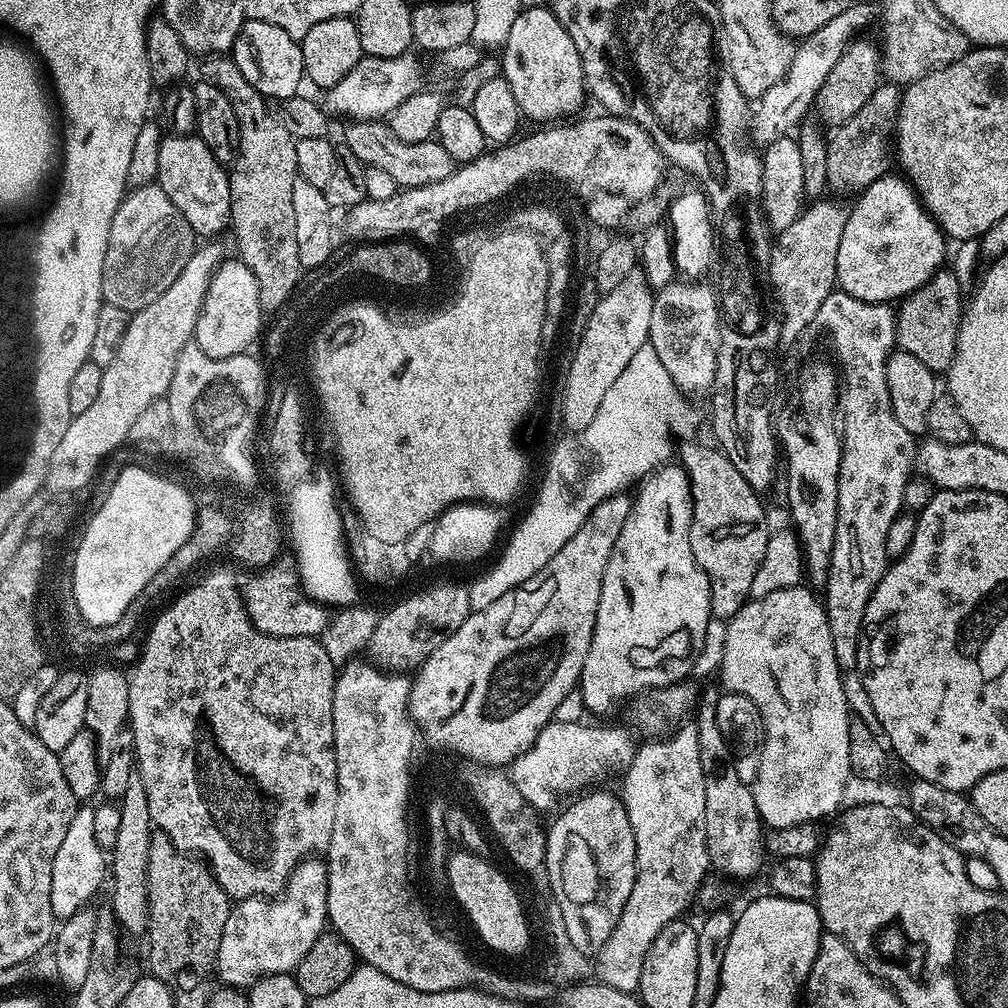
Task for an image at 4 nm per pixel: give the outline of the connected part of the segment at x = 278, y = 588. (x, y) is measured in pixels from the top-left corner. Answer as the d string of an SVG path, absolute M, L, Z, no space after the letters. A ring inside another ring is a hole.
M281 562L271 571L264 572L259 580L255 580L248 589L248 602L252 609L252 615L249 617L252 619L252 625L268 636L320 638L330 621L329 609L307 596L301 588L297 569L291 563L288 565L288 562Z

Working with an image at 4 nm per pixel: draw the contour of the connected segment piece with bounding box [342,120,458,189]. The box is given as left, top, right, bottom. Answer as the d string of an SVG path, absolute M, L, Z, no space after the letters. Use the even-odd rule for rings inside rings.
M358 120L347 126L349 128L344 132L343 147L349 148L366 166L386 170L386 174L390 174L401 189L442 182L442 178L450 178L450 174L458 167L456 160L446 152L446 146L442 146L439 139L404 142L384 120Z

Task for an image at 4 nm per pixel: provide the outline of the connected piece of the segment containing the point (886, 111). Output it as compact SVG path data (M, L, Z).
M881 82L877 84L874 94L854 118L835 129L836 132L828 140L826 154L826 170L828 171L828 188L836 192L852 192L859 194L875 182L879 176L885 175L888 168L888 152L893 151L894 133L896 131L896 115L900 113L901 89L895 84Z

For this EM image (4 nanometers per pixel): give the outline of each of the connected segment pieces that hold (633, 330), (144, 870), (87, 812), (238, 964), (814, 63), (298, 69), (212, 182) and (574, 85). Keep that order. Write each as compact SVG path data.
M637 266L633 272L626 274L620 285L614 286L614 290L603 293L599 297L600 301L592 308L592 313L588 316L588 321L583 321L583 328L586 330L586 334L582 336L584 344L580 344L571 353L570 362L572 365L568 368L568 377L564 380L564 424L565 429L576 431L578 429L590 426L590 418L594 418L594 414L598 414L598 406L602 406L602 398L606 398L606 390L610 390L610 386L614 386L614 382L618 379L618 374L622 374L622 370L626 370L626 366L630 366L630 358L634 358L634 354L638 354L638 350L642 350L649 343L648 331L650 330L650 314L652 313L652 302L654 299L654 289L648 282L648 278L644 273L643 267Z
M139 771L130 774L126 794L119 797L120 822L118 839L110 850L110 888L112 884L111 915L125 933L143 933L148 926L148 855L154 825L150 818L150 806L146 802L146 786L142 786Z
M77 807L74 818L70 818L70 830L62 837L62 846L58 846L58 854L54 854L54 870L50 874L50 906L58 918L73 916L75 912L85 911L92 900L92 895L106 884L106 852L98 846L94 838L94 807Z
M304 858L296 865L296 868L288 875L288 883L284 885L279 894L273 895L269 898L265 896L247 896L245 900L233 903L232 912L226 918L226 926L222 930L222 938L220 945L216 951L215 969L225 976L227 983L232 986L251 986L265 974L274 972L291 973L302 962L302 958L306 958L306 950L310 950L310 946L314 946L314 942L318 942L318 938L326 930L326 925L329 923L328 919L328 865L323 859L312 860L313 858Z
M853 3L852 7L838 14L838 18L830 18L826 26L814 30L814 34L805 36L799 41L798 47L793 51L788 73L759 96L757 104L760 105L757 108L755 105L751 113L750 136L753 136L760 146L767 146L777 136L785 135L789 130L795 129L807 117L804 115L807 114L808 108L810 112L815 105L822 82L826 82L830 70L834 70L834 64L842 58L849 44L857 39L858 34L863 33L860 31L867 26L868 15L871 12L870 5Z
M245 19L230 58L238 66L238 70L242 70L246 82L250 82L254 90L258 90L261 96L272 102L297 95L301 91L300 83L305 83L306 80L300 41L282 30L282 26L274 26L270 22Z
M165 135L158 150L158 166L160 188L166 190L170 202L178 206L182 218L190 222L197 237L216 238L212 236L218 235L223 228L225 231L231 225L229 169L221 164L219 158L210 150L210 146L206 146L206 142L201 140L199 135Z
M551 7L524 8L510 27L509 36L502 45L504 70L502 77L510 84L521 113L532 120L556 122L568 118L586 100L584 64L568 31L558 22Z

